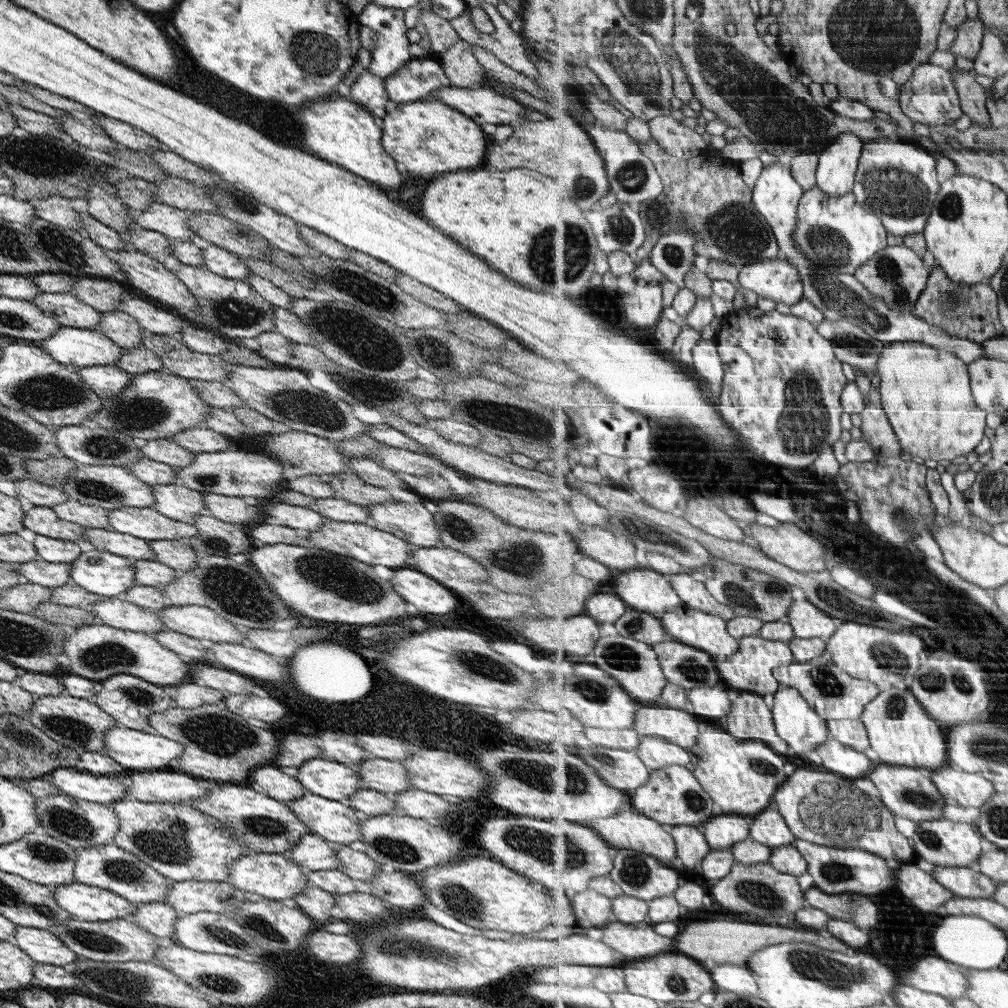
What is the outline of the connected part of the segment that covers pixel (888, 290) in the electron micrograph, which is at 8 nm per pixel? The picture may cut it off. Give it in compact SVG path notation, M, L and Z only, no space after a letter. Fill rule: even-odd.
M893 245L880 250L870 261L854 272L855 278L865 285L869 293L881 298L889 309L913 313L921 294L925 292L930 272L921 257L907 245Z

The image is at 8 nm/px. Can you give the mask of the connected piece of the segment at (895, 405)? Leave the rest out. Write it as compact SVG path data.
M917 341L888 343L882 353L878 364L882 405L905 452L924 461L951 460L983 442L987 411L976 402L969 367L958 355Z

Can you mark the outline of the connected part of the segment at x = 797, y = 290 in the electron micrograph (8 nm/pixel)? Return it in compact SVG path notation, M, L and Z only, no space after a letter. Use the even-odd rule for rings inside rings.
M787 258L764 259L755 264L744 265L741 269L741 286L765 299L789 305L805 299L806 284L802 274Z

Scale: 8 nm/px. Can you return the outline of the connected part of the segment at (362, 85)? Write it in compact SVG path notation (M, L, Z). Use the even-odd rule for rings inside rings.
M366 68L350 86L351 102L362 106L368 113L379 115L390 105L384 81L372 75Z

